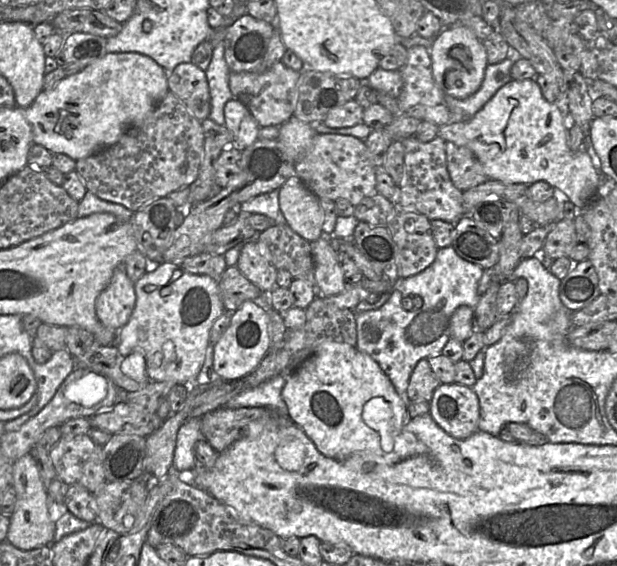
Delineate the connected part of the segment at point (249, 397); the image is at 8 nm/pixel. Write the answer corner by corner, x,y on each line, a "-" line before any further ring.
277,375
272,379
243,391
231,398
224,407
264,407
277,412
280,416
288,416
287,405
282,398
282,389
286,378

